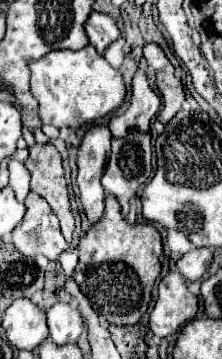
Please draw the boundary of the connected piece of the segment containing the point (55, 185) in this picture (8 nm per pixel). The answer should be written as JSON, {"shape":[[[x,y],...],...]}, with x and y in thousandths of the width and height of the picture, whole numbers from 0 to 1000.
{"shape":[[[158,401],[131,412],[131,440],[113,446],[113,462],[140,485],[140,529],[221,563],[239,591],[266,602],[293,669],[320,674],[338,613],[320,602],[311,535],[302,535],[302,507],[275,468],[266,423],[248,418],[239,401],[212,401],[212,407]]]}

